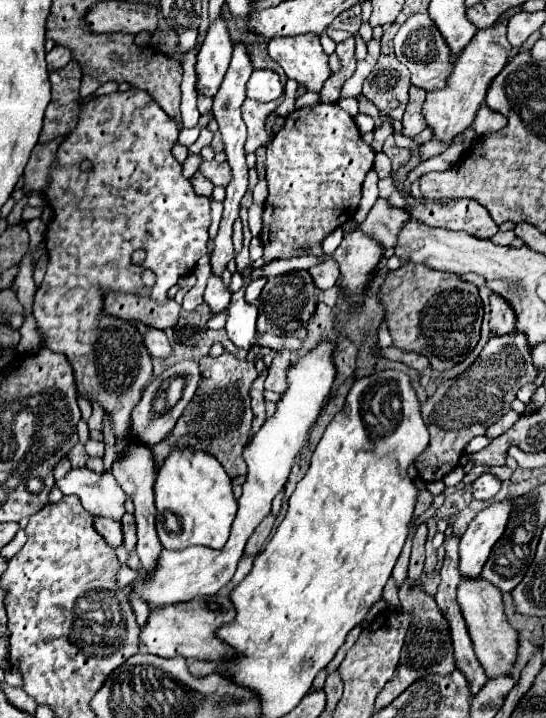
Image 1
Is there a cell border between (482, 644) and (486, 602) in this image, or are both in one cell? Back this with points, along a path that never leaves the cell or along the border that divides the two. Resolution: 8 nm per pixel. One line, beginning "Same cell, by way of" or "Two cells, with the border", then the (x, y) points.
Same cell, by way of (491, 622)

